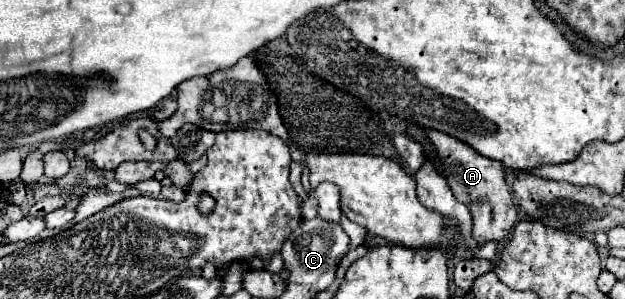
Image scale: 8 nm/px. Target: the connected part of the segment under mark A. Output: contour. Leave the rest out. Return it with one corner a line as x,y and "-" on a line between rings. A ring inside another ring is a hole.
427,129
429,141
435,145
437,155
443,165
443,177
447,179
453,195
461,201
471,205
473,215
473,235
479,243
483,241
503,241
509,237
513,225
517,223
517,209
513,203
513,197
509,193
509,187
505,183
505,171
503,163
485,159
483,155
477,155
473,147
467,143
461,143
461,139
453,139
451,135
445,135
443,131
-
471,201
483,201
483,203
471,203

